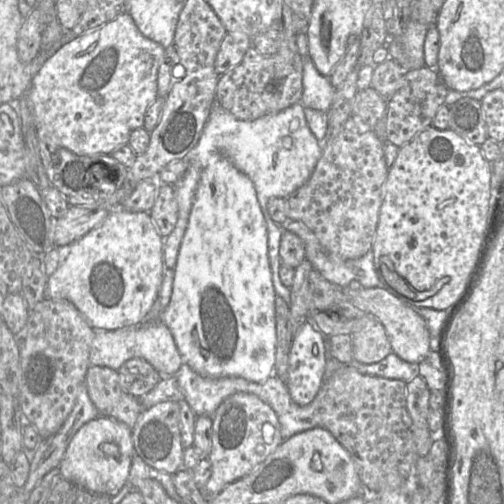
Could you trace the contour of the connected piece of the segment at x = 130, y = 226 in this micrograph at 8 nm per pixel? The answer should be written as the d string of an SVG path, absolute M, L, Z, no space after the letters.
M114 209L103 222L71 244L69 254L47 282L47 299L66 299L93 328L116 330L139 324L150 312L163 280L163 241L149 211Z

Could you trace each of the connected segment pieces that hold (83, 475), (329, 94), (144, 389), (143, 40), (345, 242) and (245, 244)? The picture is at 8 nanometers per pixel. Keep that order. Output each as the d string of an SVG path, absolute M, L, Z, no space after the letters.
M100 415L75 433L59 464L60 475L93 493L114 496L128 481L133 455L131 428Z
M310 58L303 62L303 93L300 103L304 107L327 112L332 104L335 88L328 77L319 73Z
M141 358L128 360L117 372L122 390L134 397L148 393L163 378L150 363Z
M127 12L71 38L43 63L26 92L37 137L79 156L110 155L127 145L131 132L143 127L146 111L158 97L157 75L164 50L138 30Z
M351 116L334 137L326 138L322 144L322 156L309 180L287 198L288 220L304 223L331 255L346 260L358 259L371 251L376 234L383 186L389 170L385 162L384 142L367 124Z
M224 155L214 157L202 170L188 218L188 224L183 235L178 260L175 267L172 294L166 309L160 315L159 321L170 330L183 364L187 364L202 376L221 378L236 376L248 381L262 383L274 373L276 358L276 293L272 282L272 273L268 257L268 234L265 213L259 203L257 193L251 179L238 170Z

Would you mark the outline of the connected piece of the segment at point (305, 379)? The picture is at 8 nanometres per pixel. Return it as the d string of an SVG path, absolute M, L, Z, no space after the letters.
M311 321L298 326L290 347L286 379L297 405L305 406L315 399L323 384L327 360L327 338Z

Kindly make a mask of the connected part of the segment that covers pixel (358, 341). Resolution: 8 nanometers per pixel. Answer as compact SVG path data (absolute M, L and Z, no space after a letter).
M365 315L353 326L351 340L353 358L359 363L377 363L392 353L384 326L372 315Z

